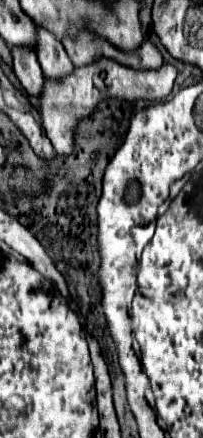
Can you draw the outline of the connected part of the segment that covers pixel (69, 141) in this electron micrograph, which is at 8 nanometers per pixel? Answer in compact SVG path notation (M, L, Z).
M99 59L89 67L75 69L69 77L61 81L45 79L41 93L41 119L47 137L51 139L57 155L69 157L75 153L75 129L83 119L89 119L97 111L101 99L123 99L123 101L163 101L171 95L177 69L173 65L163 65L157 71L133 71L111 59Z

